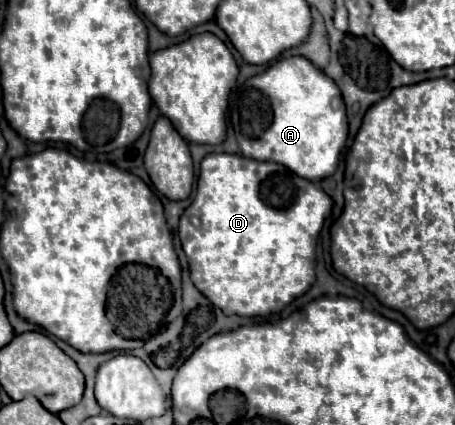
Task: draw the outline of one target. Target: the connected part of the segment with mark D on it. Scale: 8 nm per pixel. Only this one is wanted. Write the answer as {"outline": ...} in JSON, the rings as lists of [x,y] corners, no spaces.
{"outline":[[[207,154],[199,166],[199,180],[197,180],[197,192],[191,202],[191,206],[183,212],[179,220],[179,238],[183,252],[187,248],[187,258],[189,258],[189,272],[191,272],[191,282],[195,288],[205,294],[217,308],[221,308],[225,314],[239,314],[239,316],[267,316],[273,312],[283,310],[293,298],[305,294],[309,286],[315,282],[315,268],[313,268],[313,256],[315,256],[315,244],[319,238],[319,232],[323,228],[325,218],[331,214],[331,198],[319,190],[311,180],[305,180],[297,176],[295,172],[287,170],[281,164],[275,162],[259,162],[253,158],[245,158],[241,154]]]}

